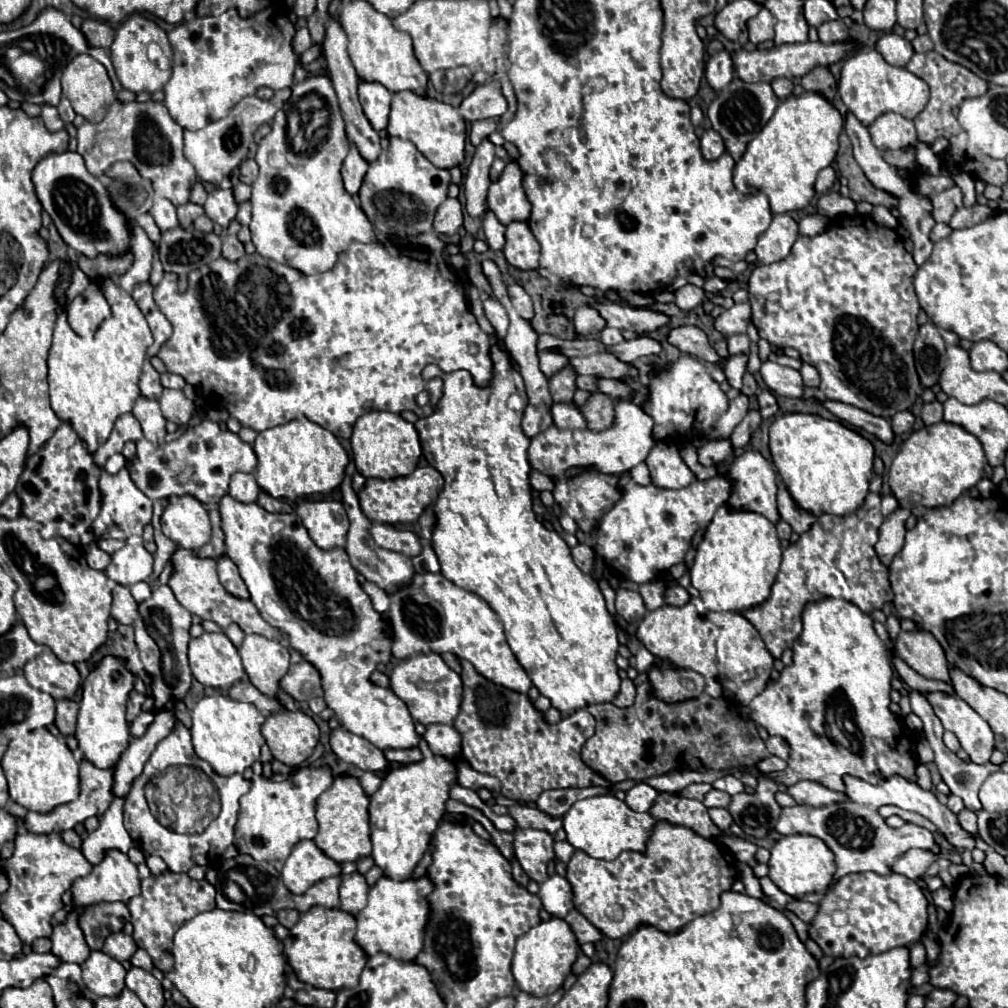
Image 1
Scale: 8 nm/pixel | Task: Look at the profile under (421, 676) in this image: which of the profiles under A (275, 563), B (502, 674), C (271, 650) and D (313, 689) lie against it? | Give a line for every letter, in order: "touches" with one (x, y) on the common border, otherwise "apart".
A: touches (403, 702)
B: touches (419, 653)
C: apart
D: apart

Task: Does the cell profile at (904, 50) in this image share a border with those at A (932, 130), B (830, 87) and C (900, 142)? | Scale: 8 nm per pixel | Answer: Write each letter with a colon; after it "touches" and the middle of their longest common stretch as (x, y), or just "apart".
A: touches (909, 60)
B: apart
C: apart

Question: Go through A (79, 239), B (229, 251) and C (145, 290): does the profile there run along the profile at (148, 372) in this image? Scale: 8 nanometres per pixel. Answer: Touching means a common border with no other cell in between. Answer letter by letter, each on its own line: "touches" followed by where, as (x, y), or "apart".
A: apart
B: apart
C: apart

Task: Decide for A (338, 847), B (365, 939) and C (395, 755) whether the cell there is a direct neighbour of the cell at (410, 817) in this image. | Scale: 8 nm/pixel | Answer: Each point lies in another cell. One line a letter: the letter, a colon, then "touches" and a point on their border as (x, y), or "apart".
A: touches (369, 826)
B: touches (395, 878)
C: touches (411, 762)

